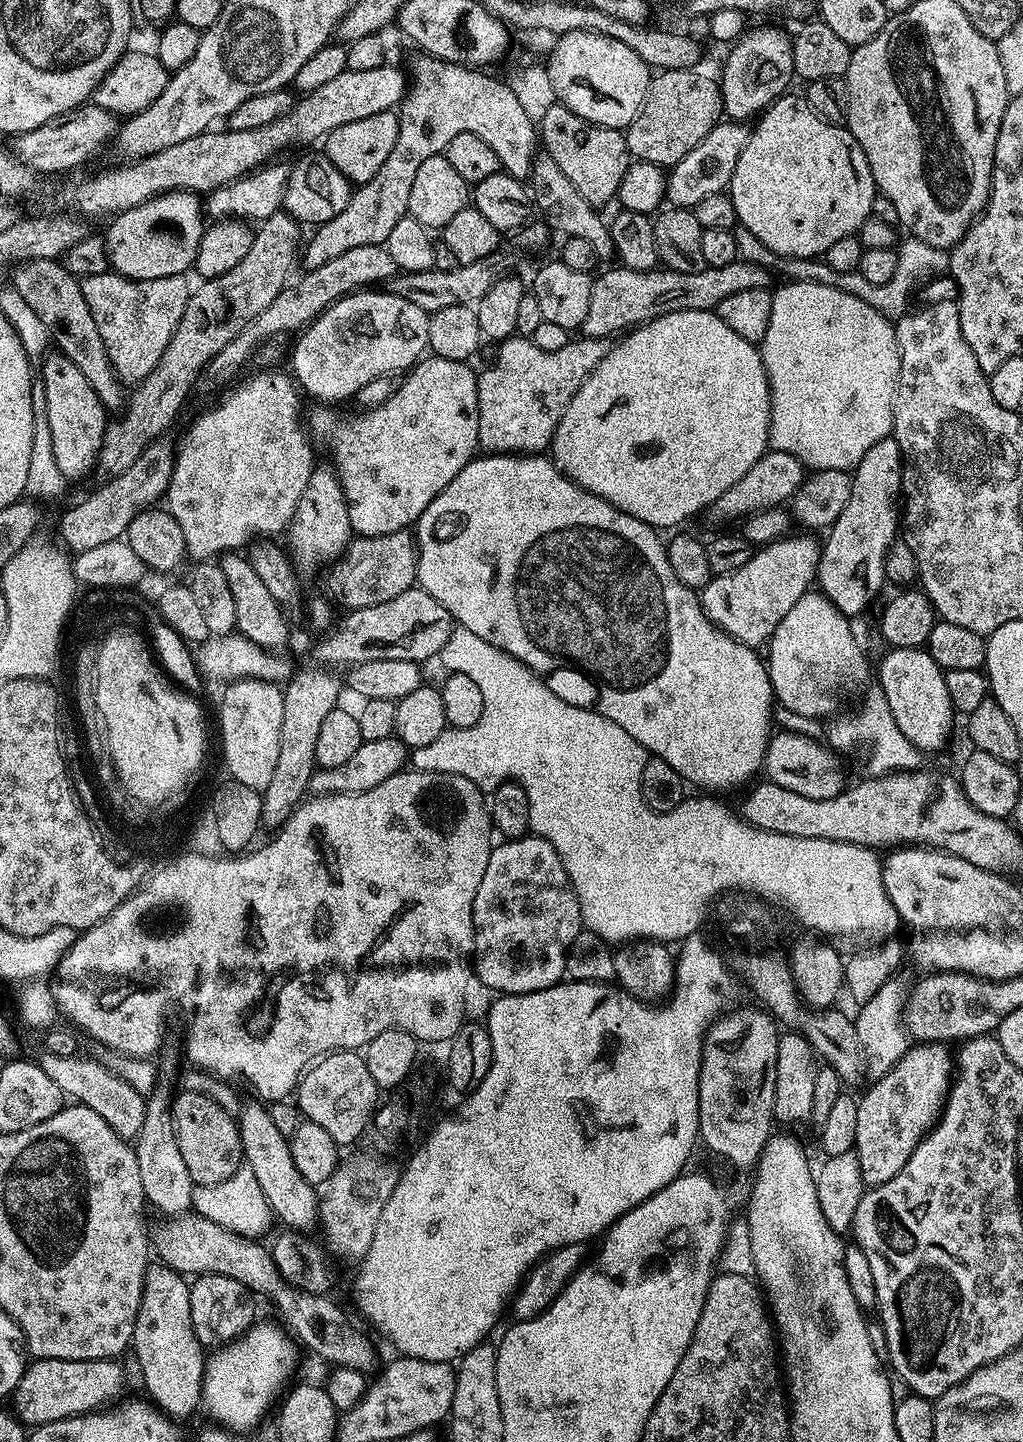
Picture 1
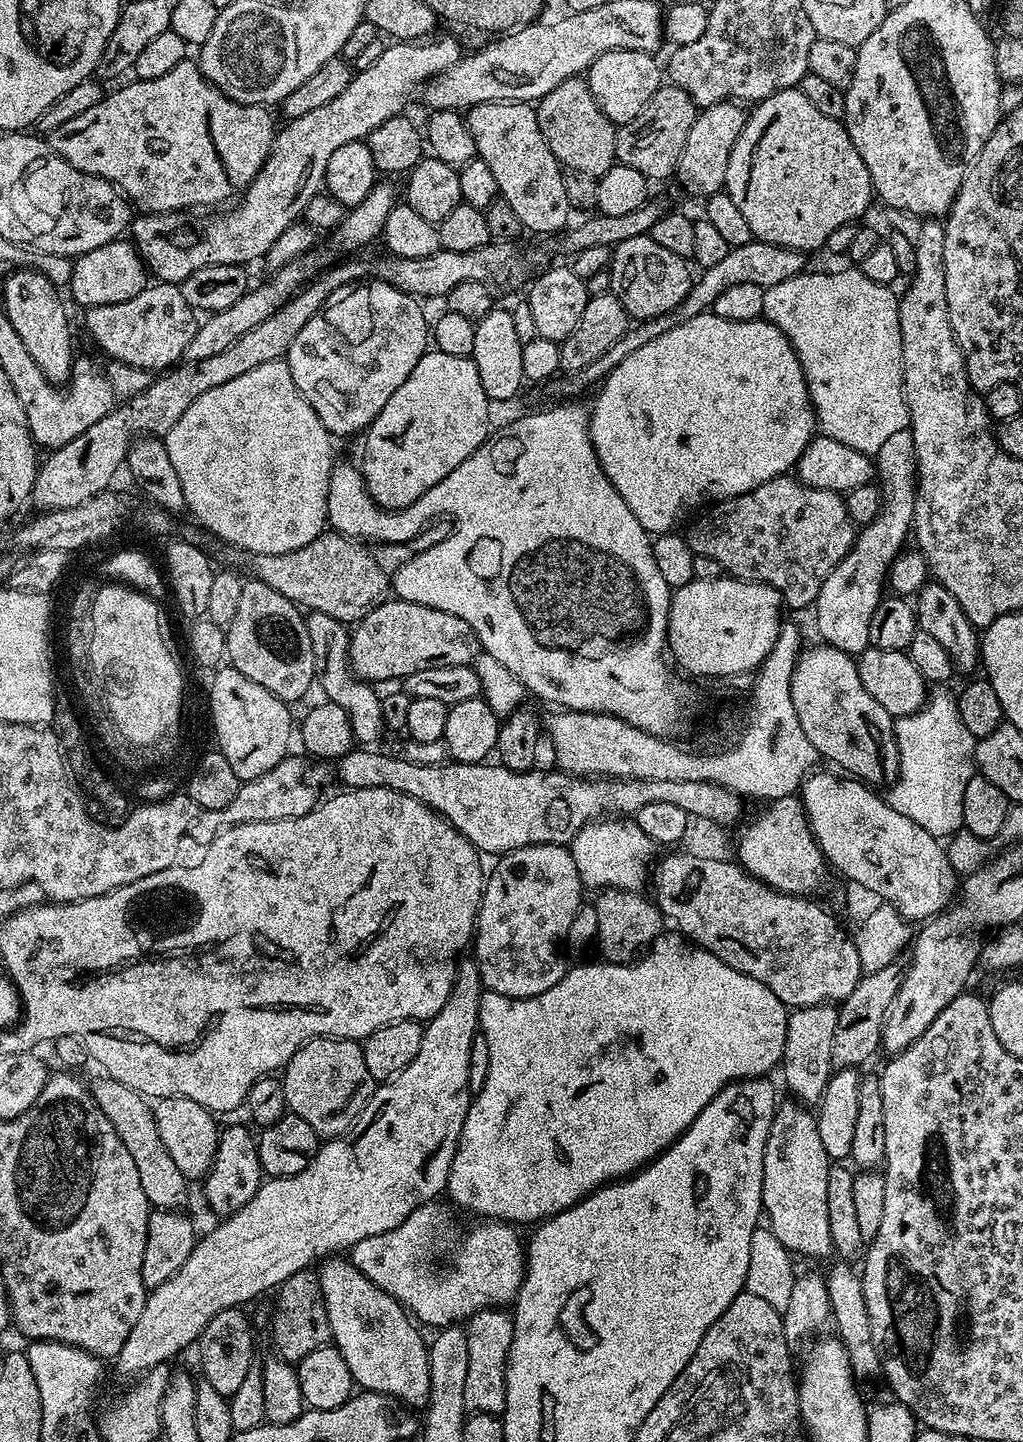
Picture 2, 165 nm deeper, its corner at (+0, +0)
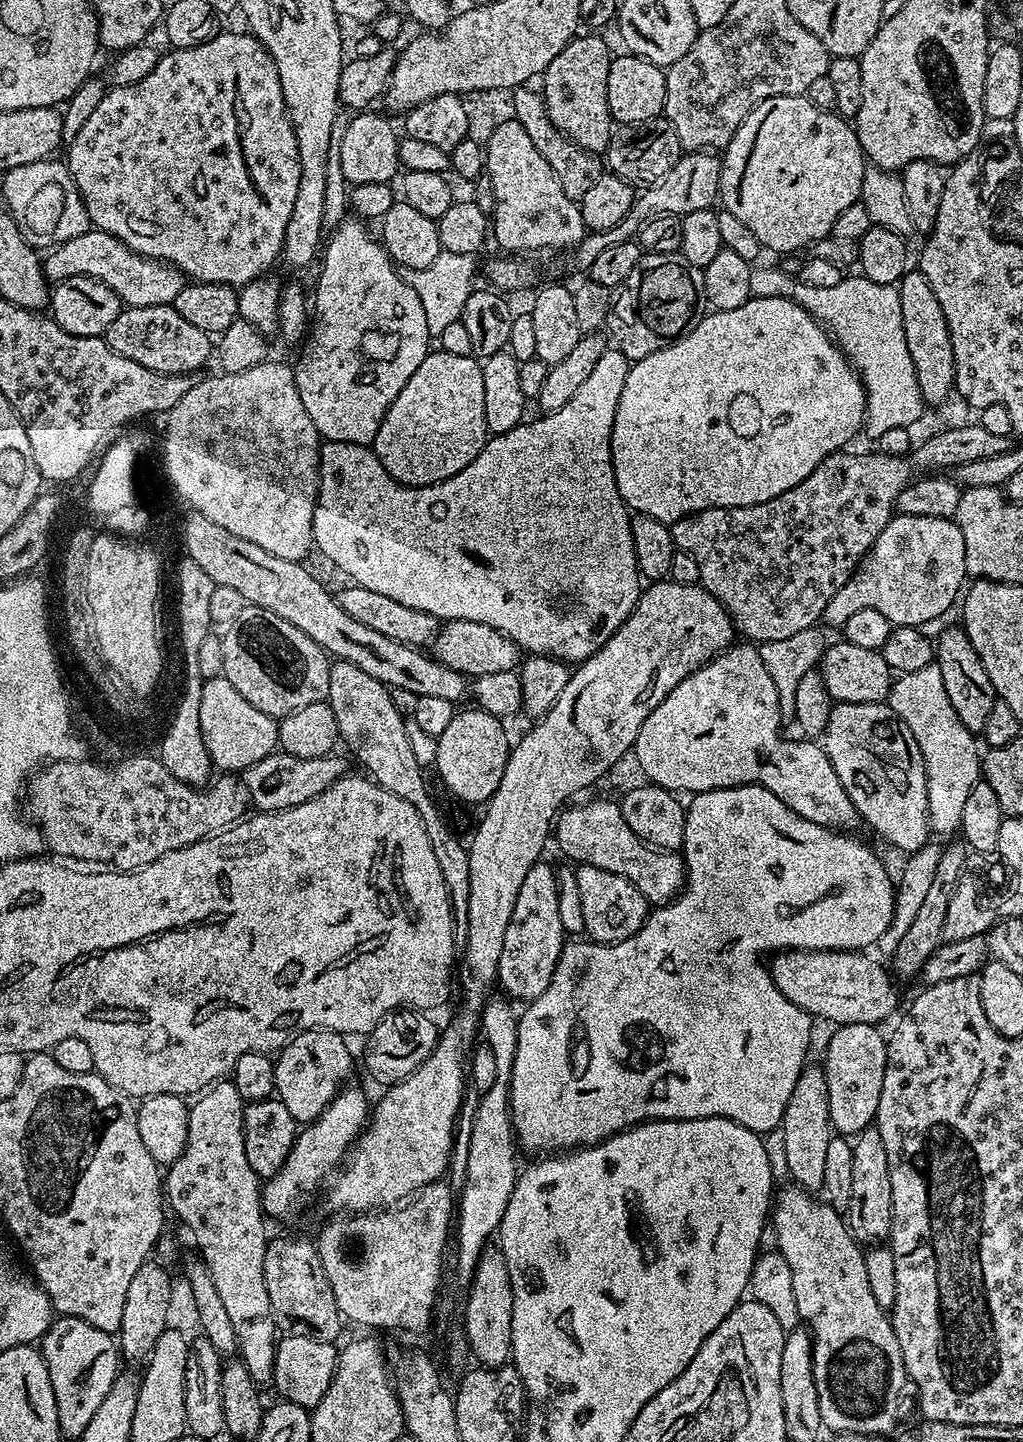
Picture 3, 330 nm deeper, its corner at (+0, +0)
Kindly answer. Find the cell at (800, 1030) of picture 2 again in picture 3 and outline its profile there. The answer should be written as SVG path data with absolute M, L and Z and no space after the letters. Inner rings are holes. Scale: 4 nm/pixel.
M805 1066L800 1070L798 1082L794 1082L794 1091L790 1102L786 1102L784 1119L780 1126L786 1142L786 1172L792 1175L791 1183L816 1194L824 1187L822 1177L826 1170L826 1149L834 1139L834 1129L830 1122L830 1102L826 1090L826 1074L823 1067Z

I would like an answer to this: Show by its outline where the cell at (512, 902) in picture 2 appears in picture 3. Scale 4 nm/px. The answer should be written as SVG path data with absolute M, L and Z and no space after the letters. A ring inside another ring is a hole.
M547 862L530 866L526 879L518 890L518 902L514 902L514 914L510 914L510 926L506 926L506 938L502 942L502 958L498 958L496 979L513 1001L530 1002L550 986L558 958L566 943L562 918L558 914L557 869Z

